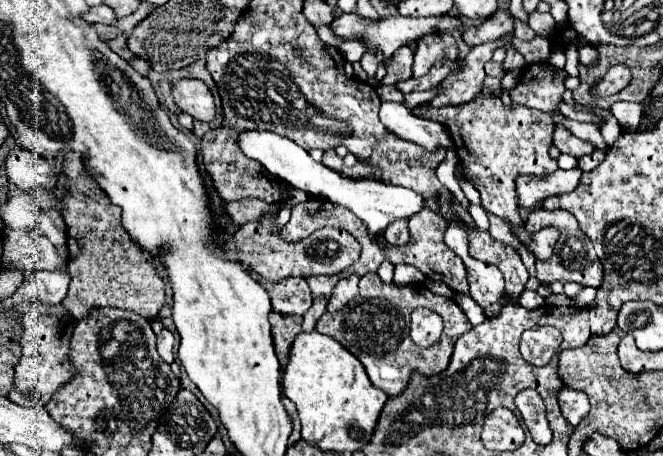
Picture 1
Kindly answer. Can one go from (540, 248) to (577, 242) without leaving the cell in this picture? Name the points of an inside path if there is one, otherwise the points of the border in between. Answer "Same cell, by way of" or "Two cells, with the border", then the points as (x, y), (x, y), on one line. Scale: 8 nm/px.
Two cells, with the border (524, 223), (525, 230), (532, 233), (549, 226), (557, 227), (560, 230), (560, 241), (557, 242), (552, 258), (546, 262), (536, 261)

